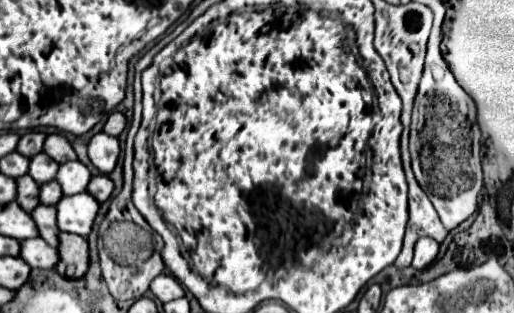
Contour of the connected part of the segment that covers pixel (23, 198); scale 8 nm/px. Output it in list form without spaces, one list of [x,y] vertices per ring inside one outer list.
[[[22,175],[16,179],[18,183],[18,205],[24,211],[32,211],[38,205],[38,183],[30,175]]]

